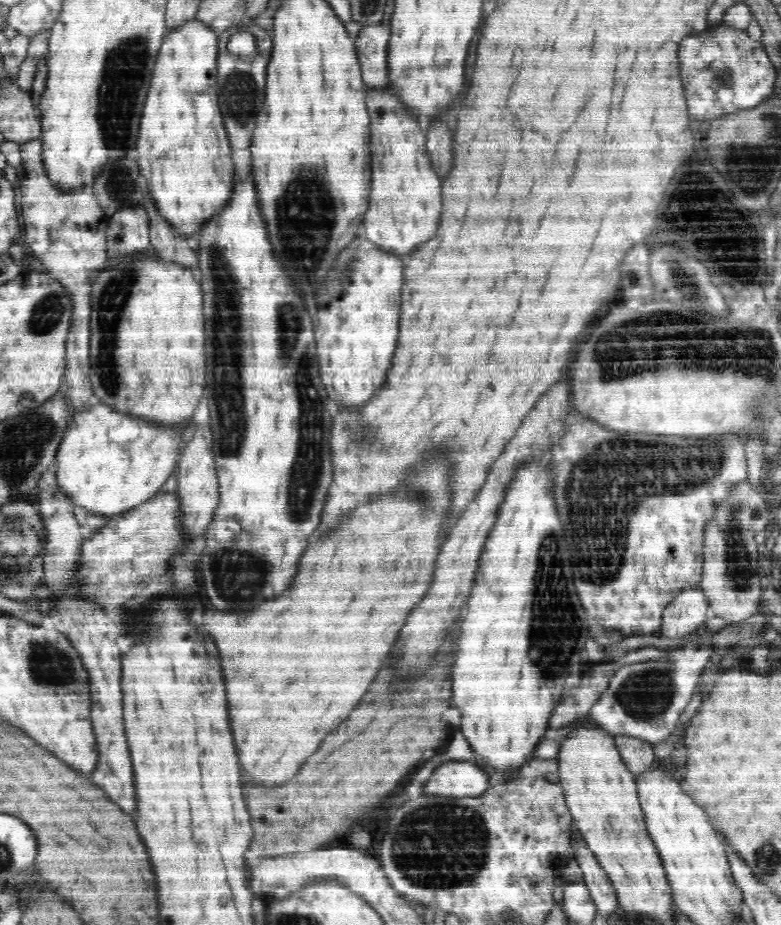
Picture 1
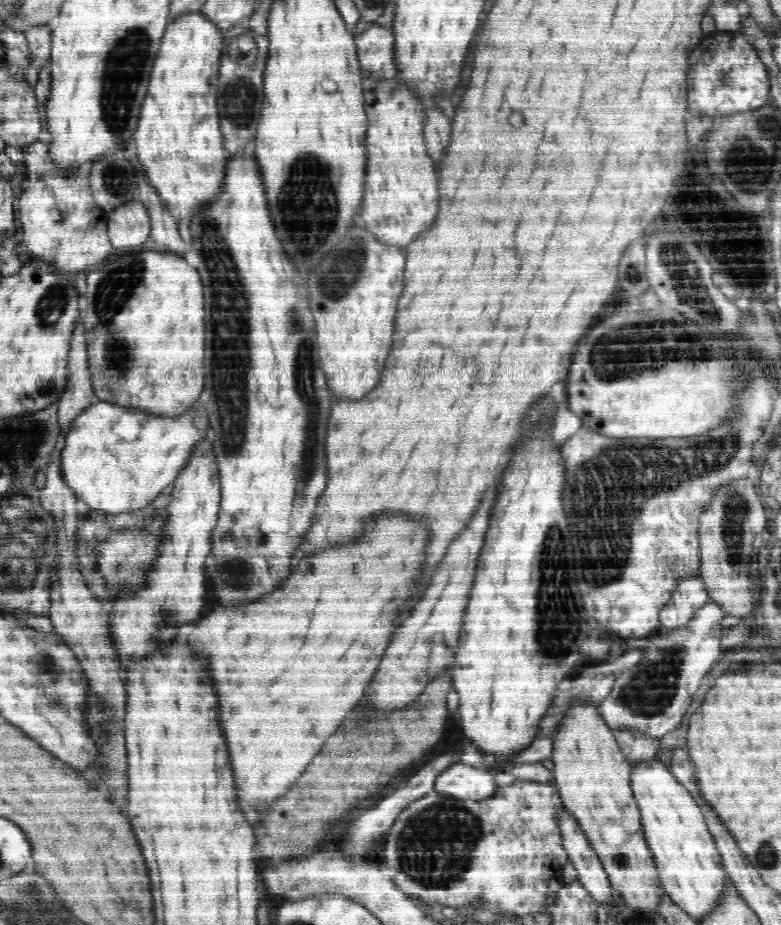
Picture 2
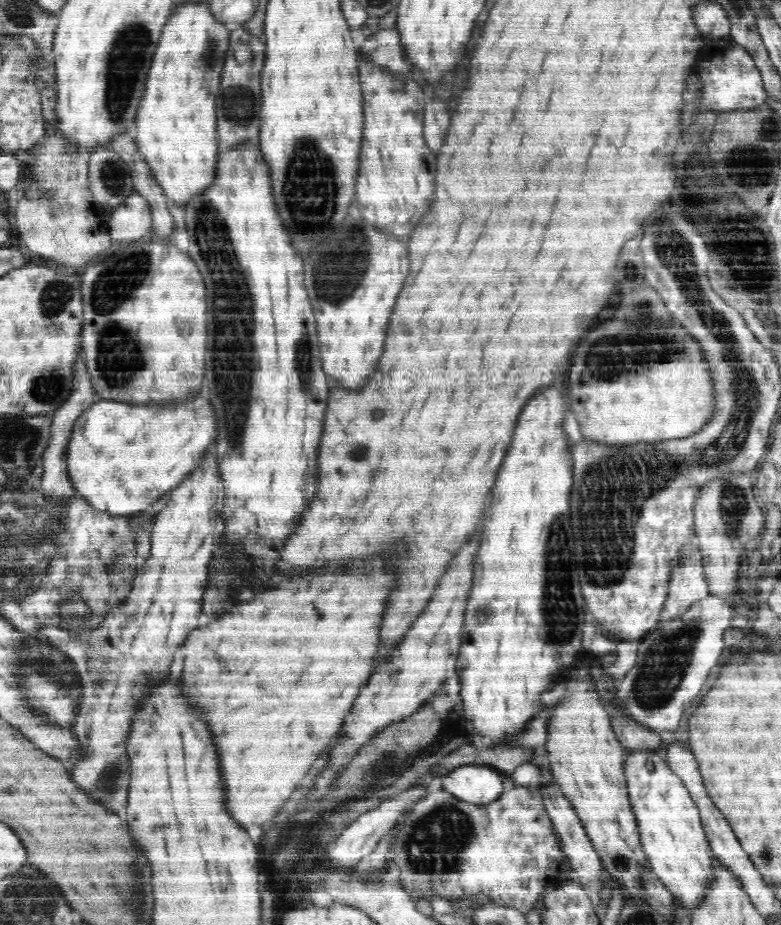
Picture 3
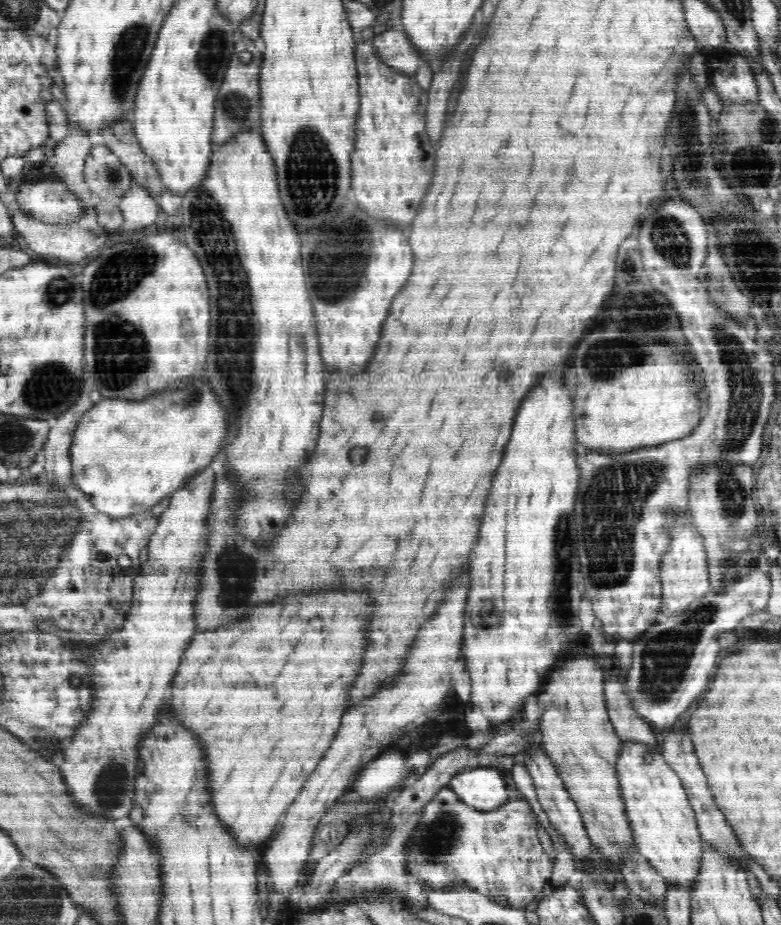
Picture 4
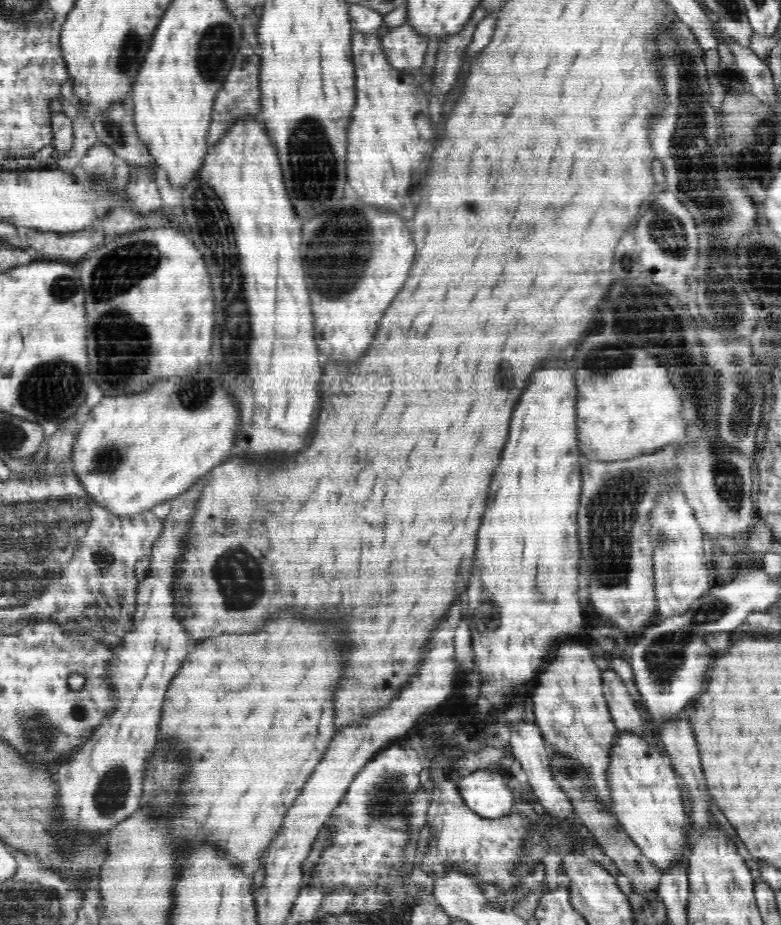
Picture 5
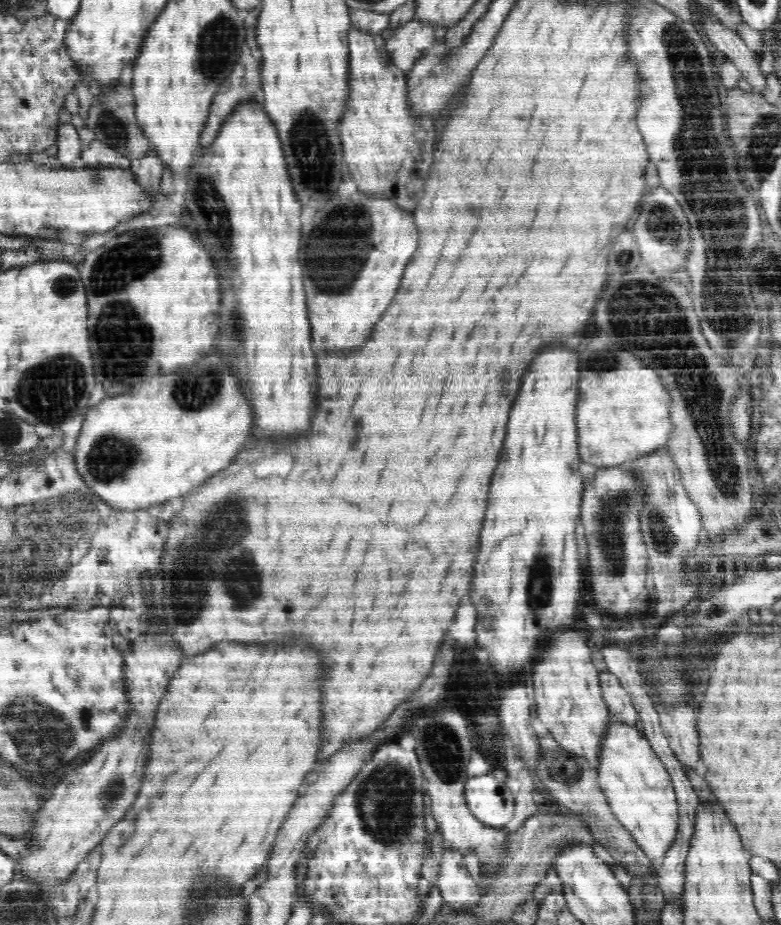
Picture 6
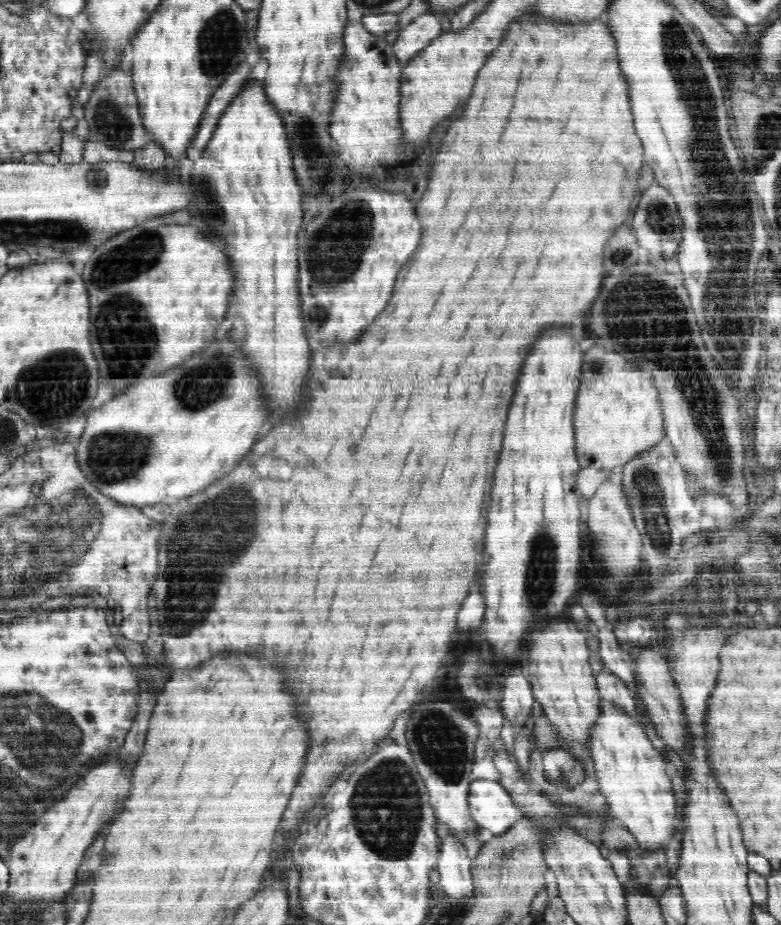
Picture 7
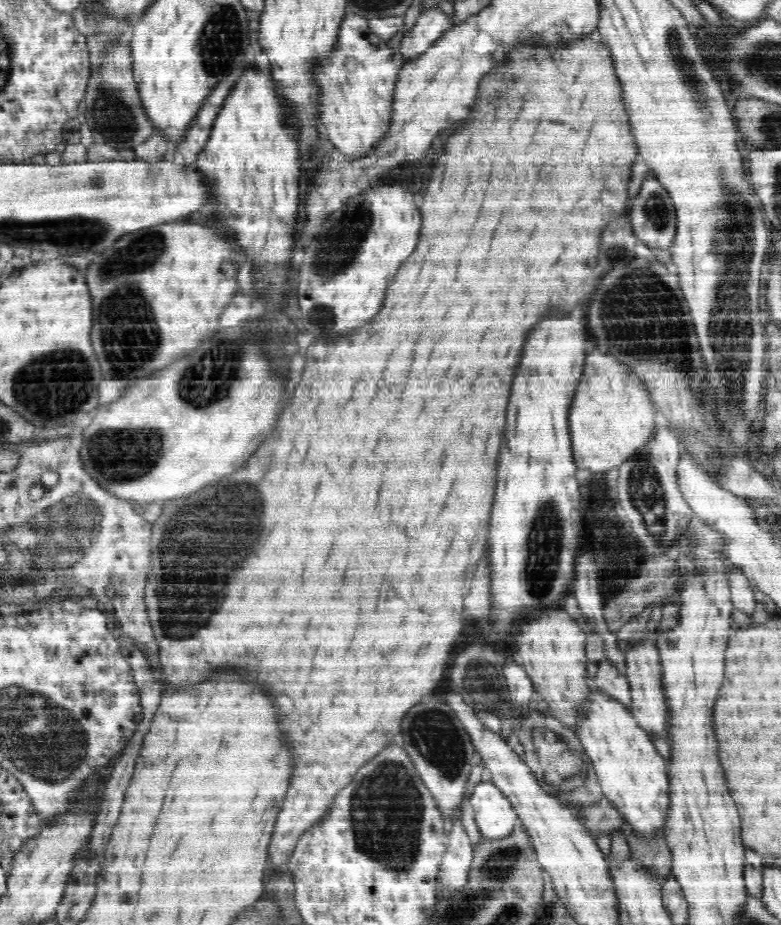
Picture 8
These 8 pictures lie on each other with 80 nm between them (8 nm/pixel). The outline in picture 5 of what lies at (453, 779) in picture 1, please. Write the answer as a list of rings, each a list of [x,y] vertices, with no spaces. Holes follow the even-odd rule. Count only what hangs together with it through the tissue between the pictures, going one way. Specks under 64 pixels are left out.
[[[479,769],[463,773],[457,787],[467,808],[482,818],[497,820],[514,812],[514,794],[507,783],[500,773]]]

